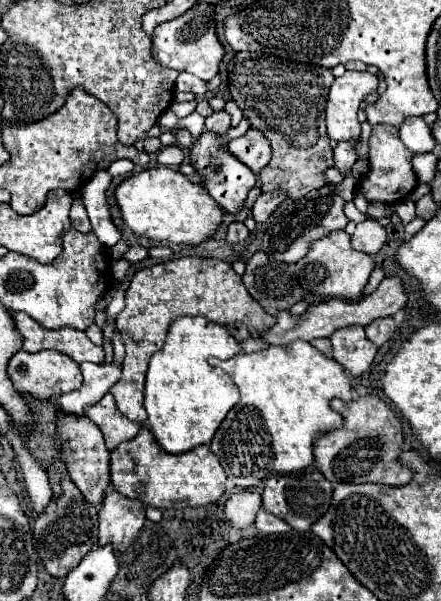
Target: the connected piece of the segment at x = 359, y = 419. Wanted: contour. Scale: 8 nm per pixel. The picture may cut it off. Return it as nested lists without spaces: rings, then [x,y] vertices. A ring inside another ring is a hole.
[[[367,394],[367,396],[363,396],[359,400],[351,400],[351,402],[343,402],[343,400],[335,398],[335,400],[331,400],[331,408],[337,410],[345,418],[345,424],[343,424],[343,428],[329,432],[315,442],[315,462],[319,464],[319,470],[327,480],[331,480],[333,484],[375,482],[375,484],[389,484],[389,486],[403,486],[403,484],[411,482],[413,472],[399,462],[401,444],[403,444],[403,420],[401,420],[401,416],[397,416],[393,412],[393,408],[389,404],[385,404],[375,394]]]

